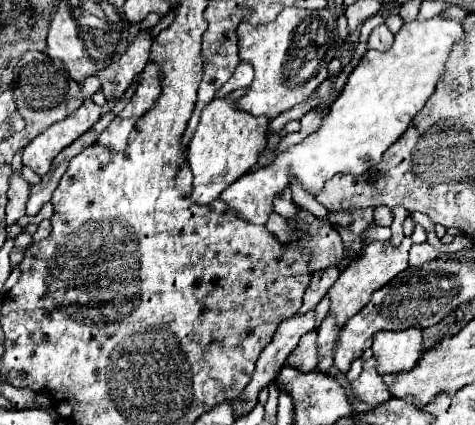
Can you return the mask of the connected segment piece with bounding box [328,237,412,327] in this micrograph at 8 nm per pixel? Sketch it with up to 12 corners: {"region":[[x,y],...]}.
{"region":[[372,241],[328,291],[340,327],[408,267],[400,245]]}

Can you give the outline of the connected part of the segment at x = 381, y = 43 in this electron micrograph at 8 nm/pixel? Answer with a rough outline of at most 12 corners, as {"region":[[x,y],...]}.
{"region":[[386,25],[376,27],[368,37],[368,47],[386,51],[394,35]]}

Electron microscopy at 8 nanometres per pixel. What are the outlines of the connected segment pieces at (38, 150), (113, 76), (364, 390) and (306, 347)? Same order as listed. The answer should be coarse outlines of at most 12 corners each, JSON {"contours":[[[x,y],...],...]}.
{"contours":[[[86,99],[24,147],[22,163],[38,175],[102,115]],[[140,31],[112,67],[98,73],[106,111],[142,73],[152,33]],[[376,359],[362,365],[352,391],[370,405],[386,403],[392,395],[376,369]],[[316,331],[302,335],[288,357],[298,371],[316,371]]]}

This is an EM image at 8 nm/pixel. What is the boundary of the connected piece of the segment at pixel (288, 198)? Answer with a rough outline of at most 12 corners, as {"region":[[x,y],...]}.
{"region":[[286,187],[274,199],[274,211],[282,217],[292,217],[296,205]]}

